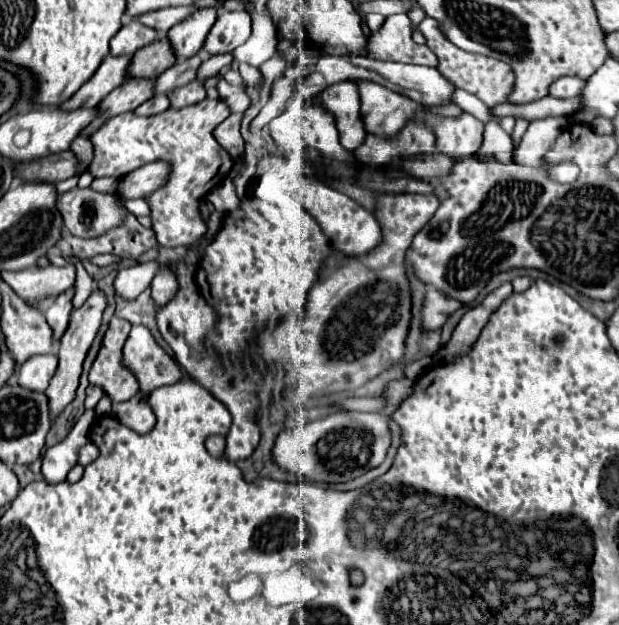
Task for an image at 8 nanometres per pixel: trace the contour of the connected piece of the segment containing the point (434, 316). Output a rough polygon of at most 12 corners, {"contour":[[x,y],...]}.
{"contour":[[433,286],[423,304],[423,326],[441,328],[463,302]]}

